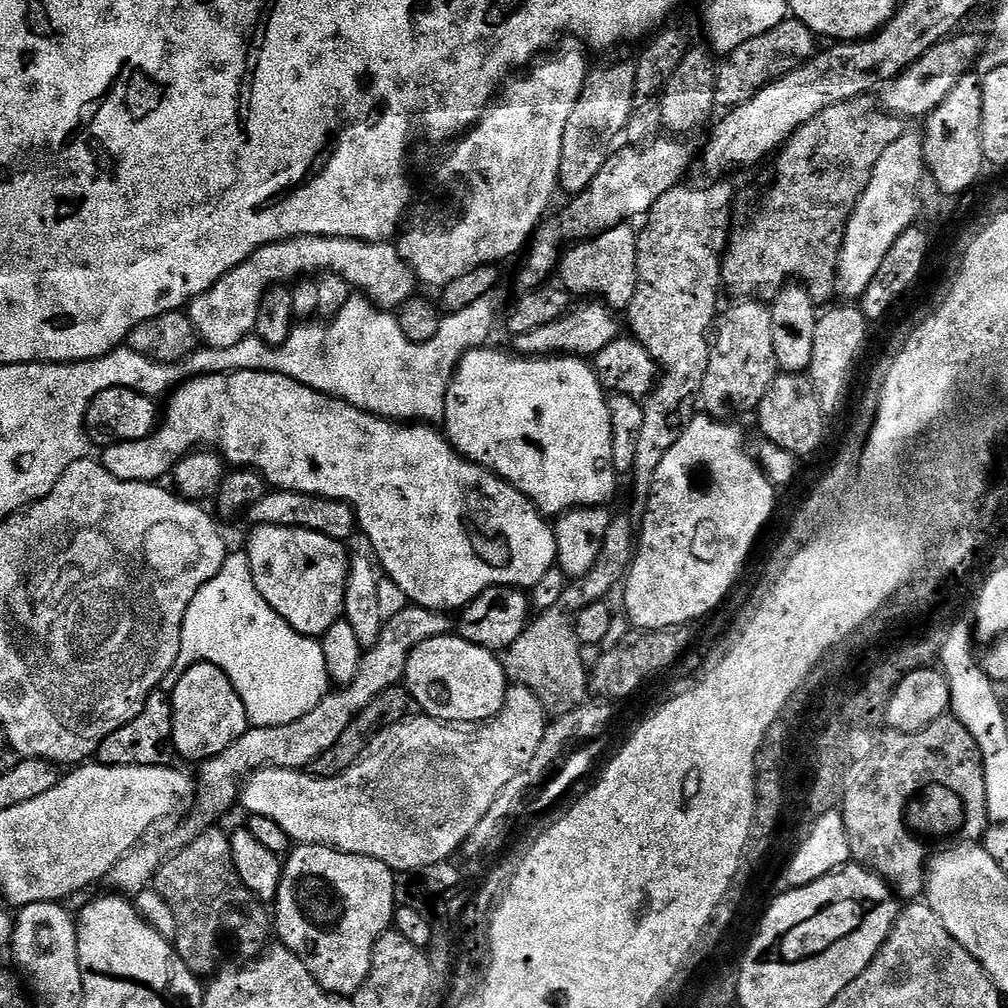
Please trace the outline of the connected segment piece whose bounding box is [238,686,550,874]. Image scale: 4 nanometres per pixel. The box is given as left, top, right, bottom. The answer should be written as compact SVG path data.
M512 686L509 687L506 694L502 710L493 720L485 720L483 724L478 725L449 724L442 720L436 720L433 716L417 714L408 720L392 724L389 728L383 728L368 744L368 749L365 750L360 761L354 766L350 766L350 770L346 770L342 774L315 777L307 771L295 768L262 768L258 772L253 772L244 781L238 800L242 808L244 804L245 813L274 818L274 822L278 822L278 826L282 826L282 830L286 830L289 841L295 842L297 845L325 844L328 848L336 848L340 852L374 858L382 861L397 874L413 872L419 868L434 866L435 864L443 865L445 862L452 860L451 856L455 852L459 853L463 849L464 844L470 838L470 834L474 834L474 826L478 826L478 822L482 822L482 818L486 818L486 810L490 810L490 806L494 806L494 798L498 798L498 794L506 786L506 782L510 782L510 778L514 778L514 774L521 772L534 758L538 746L542 746L544 731L547 730L549 723L549 717L544 711L544 704L537 696L529 688Z

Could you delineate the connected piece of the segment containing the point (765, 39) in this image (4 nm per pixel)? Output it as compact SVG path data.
M785 18L774 30L766 30L766 34L758 34L758 38L750 38L742 42L733 52L727 53L723 57L722 63L716 69L716 103L721 109L727 110L737 108L739 104L745 104L758 89L765 88L772 80L779 76L785 76L790 70L800 67L805 60L811 60L817 51L817 37L811 32L804 23L795 18Z

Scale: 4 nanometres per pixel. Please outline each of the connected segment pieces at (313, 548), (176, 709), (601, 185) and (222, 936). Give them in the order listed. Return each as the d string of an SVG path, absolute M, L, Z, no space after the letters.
M261 524L251 529L246 555L254 586L262 598L298 634L322 638L344 615L350 552L326 534L305 528Z
M195 664L179 673L175 684L171 685L172 717L174 718L174 734L172 747L177 757L184 760L203 762L222 754L226 746L230 746L250 727L246 706L242 698L238 698L238 690L226 678L226 674L213 664Z
M664 134L650 139L643 147L617 147L609 154L606 166L602 166L602 170L594 174L594 182L590 182L588 189L575 193L569 199L572 201L561 210L557 220L549 219L537 228L535 236L527 245L524 265L520 268L521 289L541 287L547 281L544 279L551 272L553 275L557 271L562 259L562 249L565 247L564 240L587 240L601 232L617 228L619 224L632 218L628 216L647 217L654 202L658 202L658 198L662 198L662 194L666 194L671 188L677 187L692 164L692 148L684 140L687 139Z
M209 827L186 847L173 851L156 871L154 881L154 891L174 910L176 953L197 974L211 973L227 956L237 956L240 962L255 960L269 947L269 909L238 878L229 833L218 829Z

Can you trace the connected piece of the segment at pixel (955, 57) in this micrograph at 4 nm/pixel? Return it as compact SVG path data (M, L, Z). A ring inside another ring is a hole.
M963 32L953 34L947 40L939 40L930 50L926 50L926 54L922 54L922 58L918 58L918 62L887 81L879 93L880 98L878 97L883 111L901 118L927 118L942 102L946 102L946 94L950 94L950 90L954 90L961 78L973 71L972 63L979 61L982 56L982 43L980 44L979 38Z

